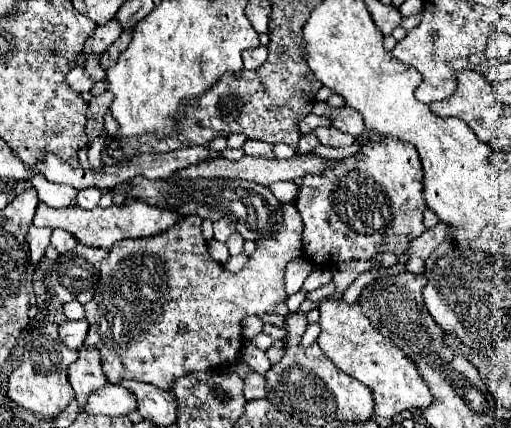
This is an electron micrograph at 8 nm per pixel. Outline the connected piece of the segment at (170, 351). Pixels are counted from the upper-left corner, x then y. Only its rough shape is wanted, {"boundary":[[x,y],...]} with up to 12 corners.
{"boundary":[[201,217],[123,239],[85,305],[109,383],[231,367],[241,321],[285,303],[303,223],[239,273]]}

